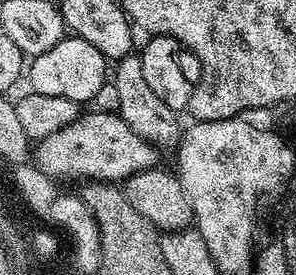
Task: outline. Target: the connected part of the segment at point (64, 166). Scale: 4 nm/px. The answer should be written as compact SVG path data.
M85 111L70 126L42 138L35 145L35 167L56 180L107 180L123 182L142 170L161 163L161 149L130 130L120 115L114 112Z

